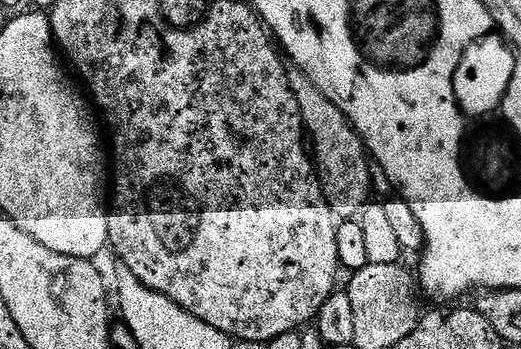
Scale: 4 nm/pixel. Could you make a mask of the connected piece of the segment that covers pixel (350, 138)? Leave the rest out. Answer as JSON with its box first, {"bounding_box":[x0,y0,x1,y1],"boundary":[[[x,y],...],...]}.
{"bounding_box":[288,69,373,221],"boundary":[[[295,69],[288,71],[288,84],[294,93],[294,101],[298,101],[300,116],[304,122],[305,132],[310,136],[310,151],[314,156],[314,166],[320,181],[320,187],[328,202],[328,207],[337,220],[348,221],[359,216],[365,203],[373,194],[368,162],[370,156],[364,146],[363,139],[357,133],[351,121],[306,77],[306,73]]]}

